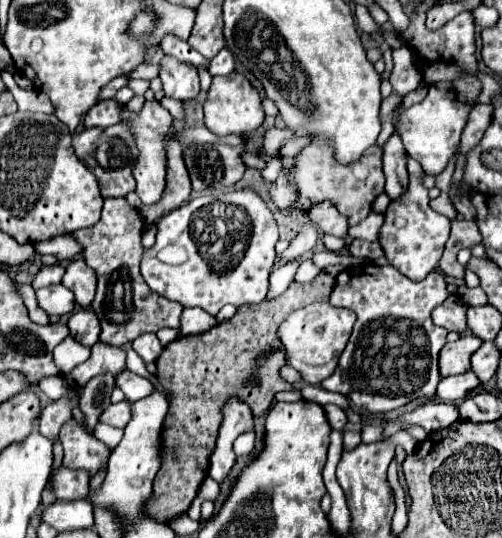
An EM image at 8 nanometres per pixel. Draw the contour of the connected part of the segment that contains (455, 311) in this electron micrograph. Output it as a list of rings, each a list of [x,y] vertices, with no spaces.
[[[450,295],[444,303],[434,307],[432,321],[450,331],[466,331],[466,309],[468,305],[460,295]]]

